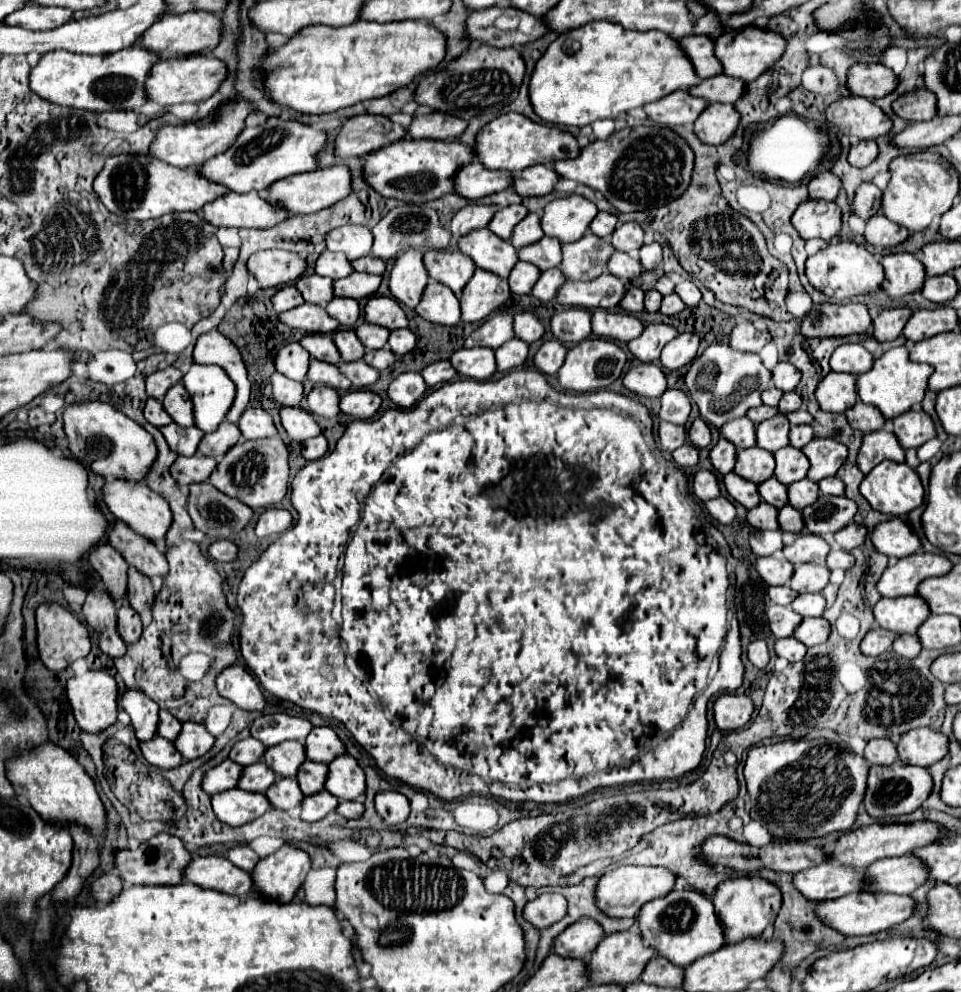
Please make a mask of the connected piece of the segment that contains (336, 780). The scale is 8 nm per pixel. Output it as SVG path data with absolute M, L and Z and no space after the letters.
M344 753L328 765L326 791L330 791L340 801L352 801L366 791L364 771L352 755Z

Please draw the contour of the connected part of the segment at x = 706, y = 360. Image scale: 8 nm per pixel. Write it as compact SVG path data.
M710 345L696 357L684 377L692 401L698 405L704 421L722 427L726 421L744 417L748 409L762 405L762 391L768 387L772 373L762 365L756 353L742 353L730 345Z

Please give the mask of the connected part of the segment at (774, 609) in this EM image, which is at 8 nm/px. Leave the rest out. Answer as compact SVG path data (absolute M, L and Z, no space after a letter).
M772 605L772 607L768 607L766 615L768 615L768 627L776 639L790 637L794 633L794 629L798 627L798 623L802 621L802 617L798 613L794 613L792 607Z

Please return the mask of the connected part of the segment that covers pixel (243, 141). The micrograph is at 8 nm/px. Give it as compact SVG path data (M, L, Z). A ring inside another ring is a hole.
M270 117L264 125L244 129L230 145L230 149L206 161L200 167L198 175L214 183L226 185L230 191L236 193L264 191L278 179L312 171L316 167L316 153L324 147L324 141L326 135L322 131L310 129L308 125L302 125L292 119Z

